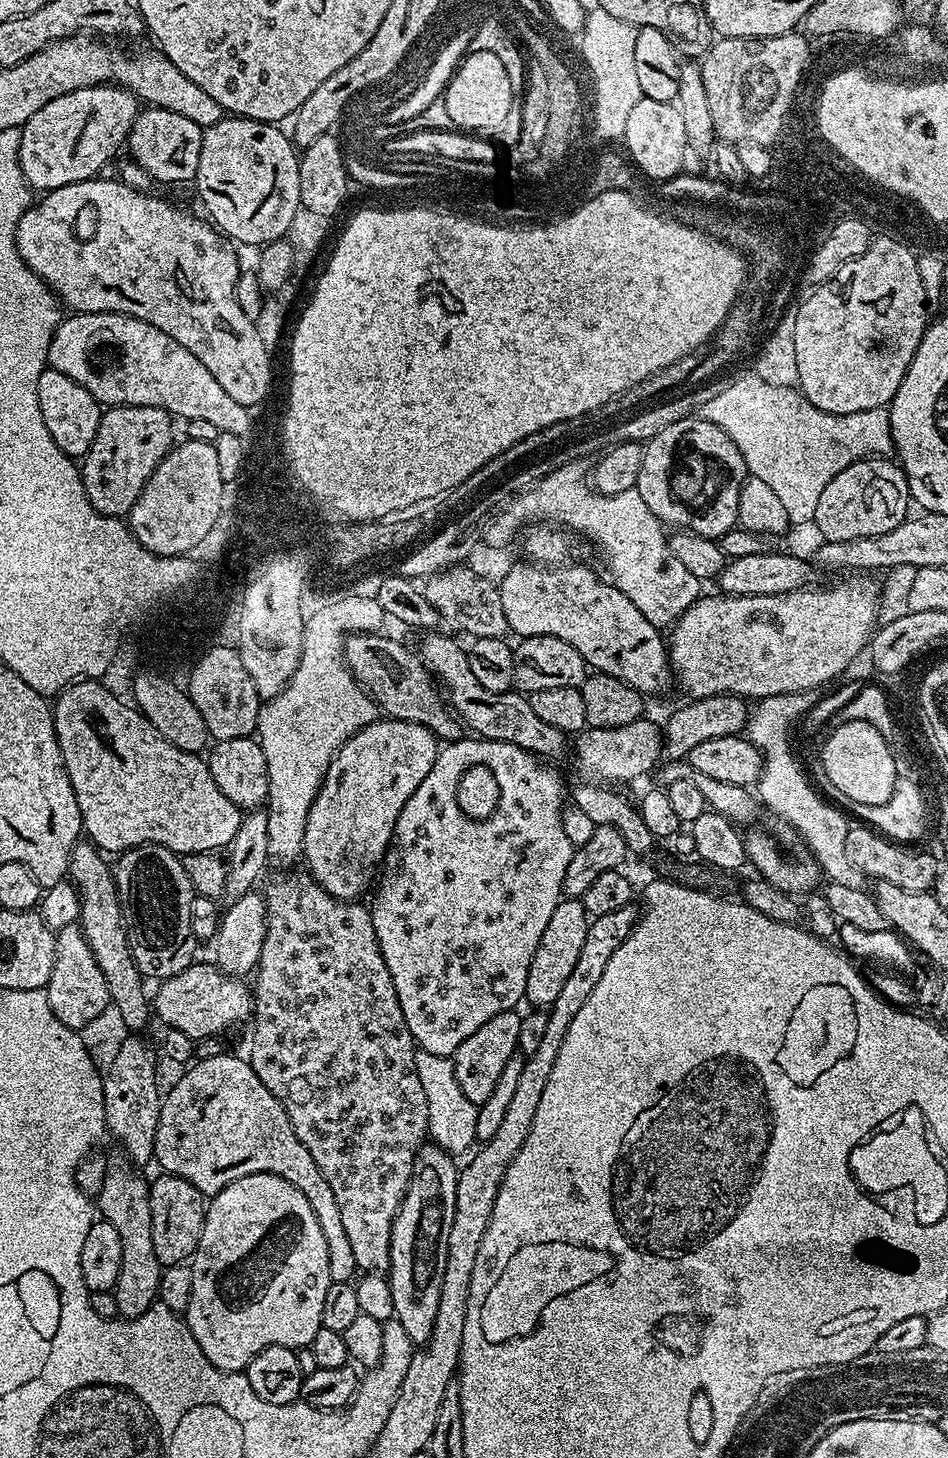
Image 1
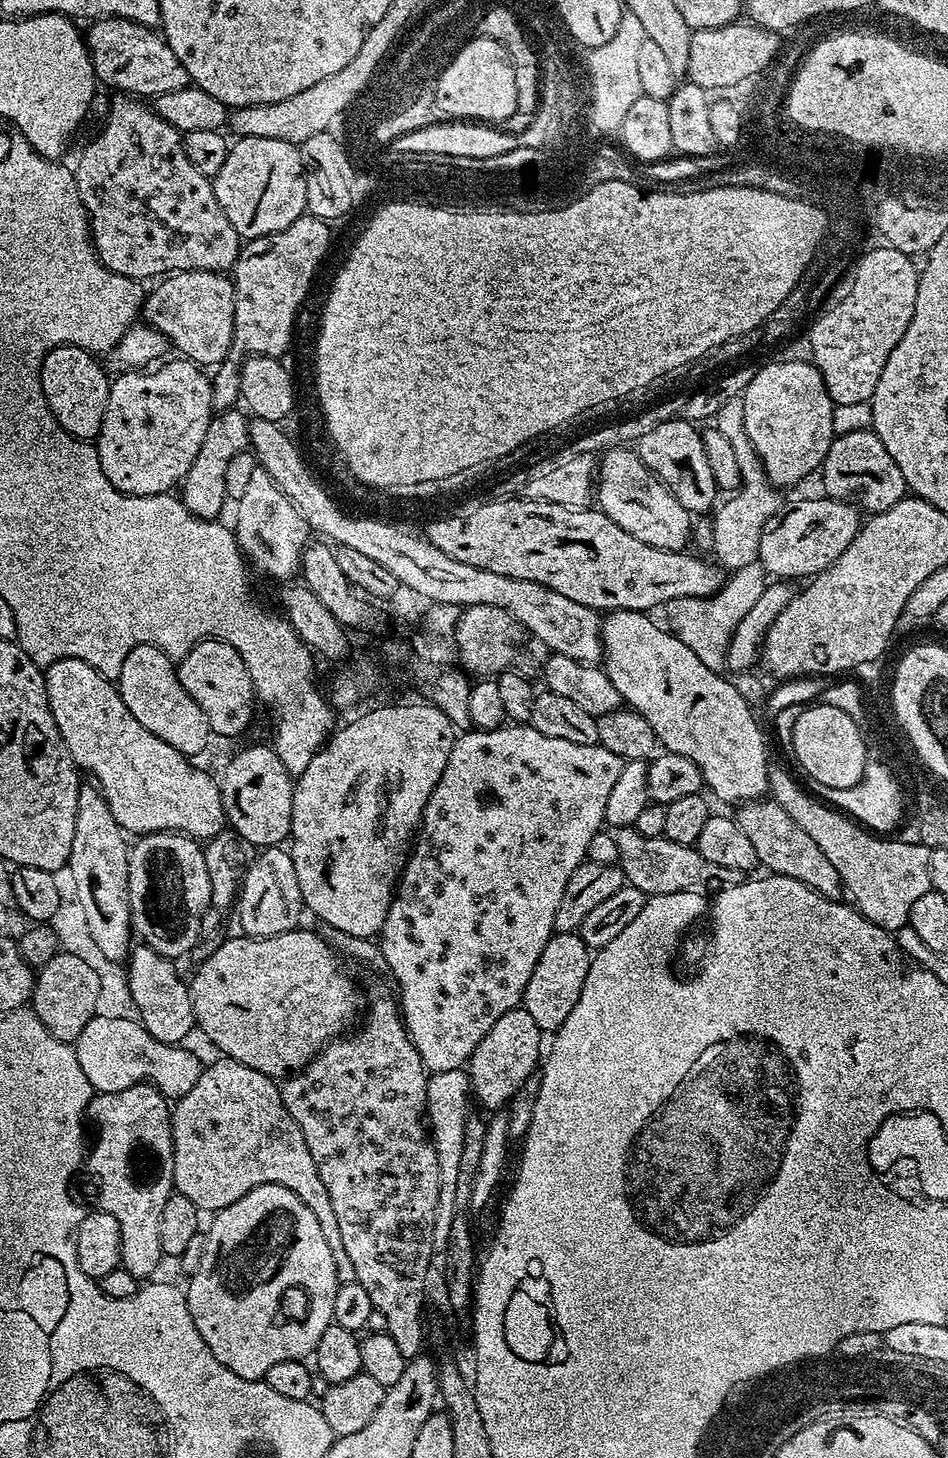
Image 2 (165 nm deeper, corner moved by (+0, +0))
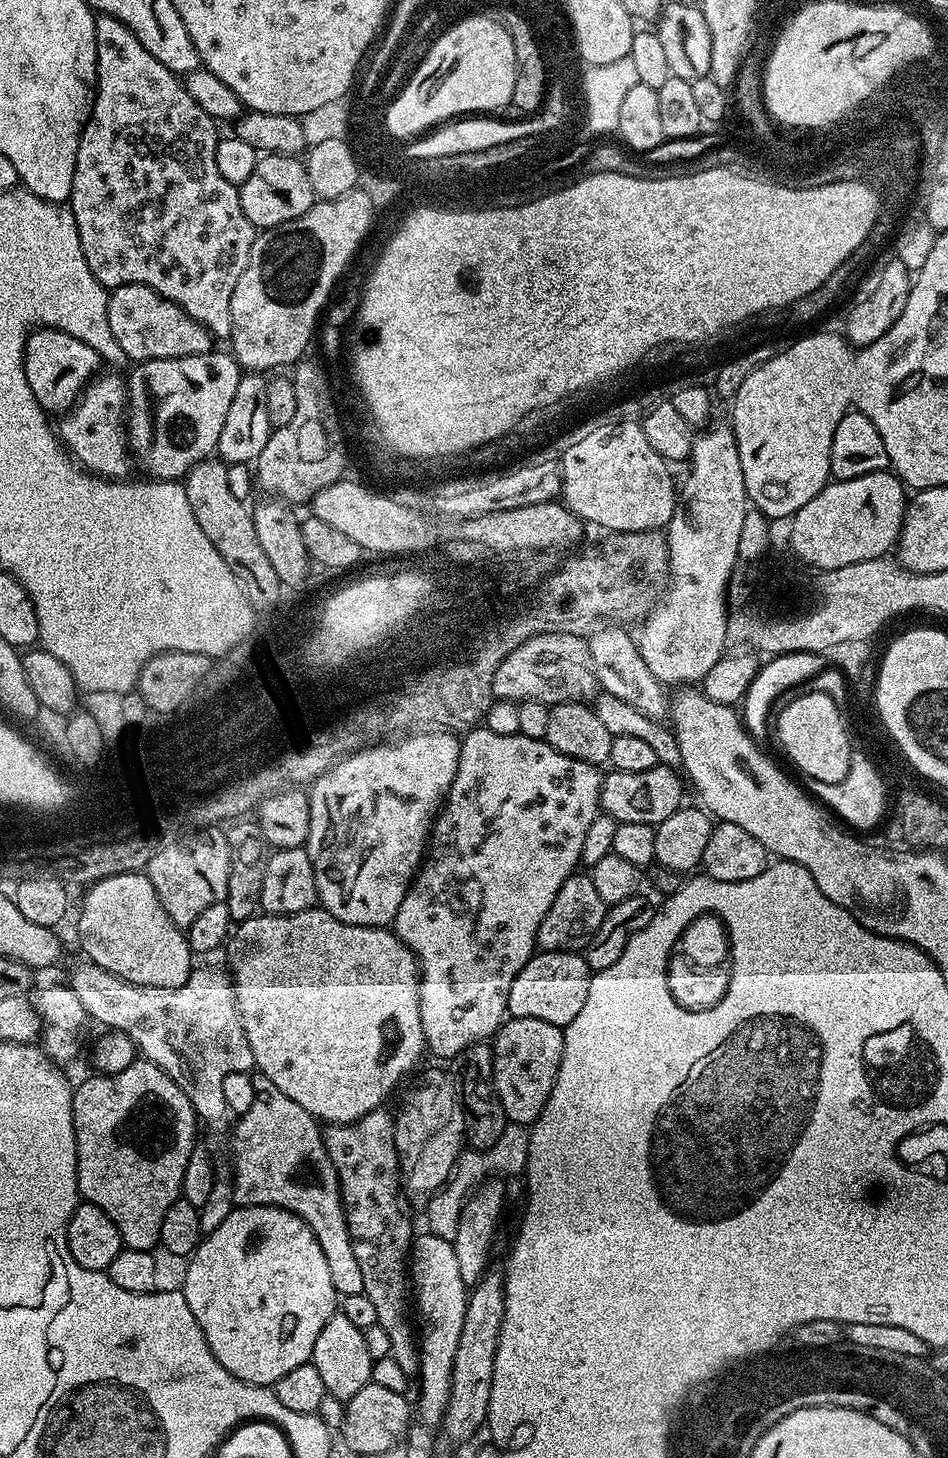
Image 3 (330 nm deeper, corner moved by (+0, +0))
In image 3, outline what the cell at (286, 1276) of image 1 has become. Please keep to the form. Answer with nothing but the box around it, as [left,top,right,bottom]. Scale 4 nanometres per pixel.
[182,1204,338,1386]

